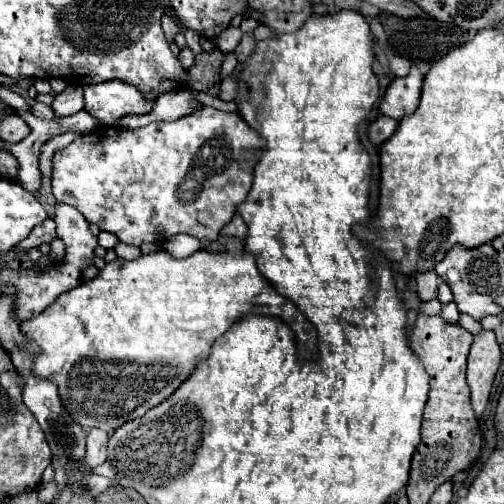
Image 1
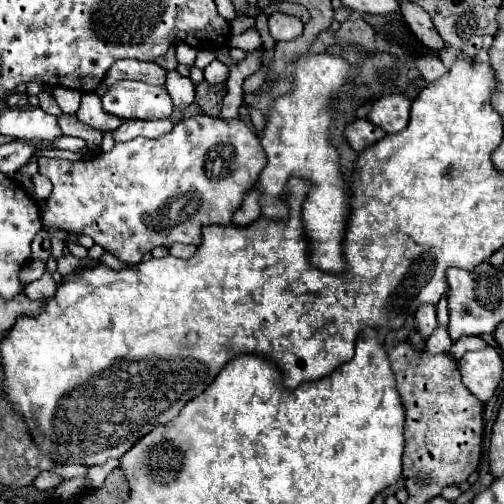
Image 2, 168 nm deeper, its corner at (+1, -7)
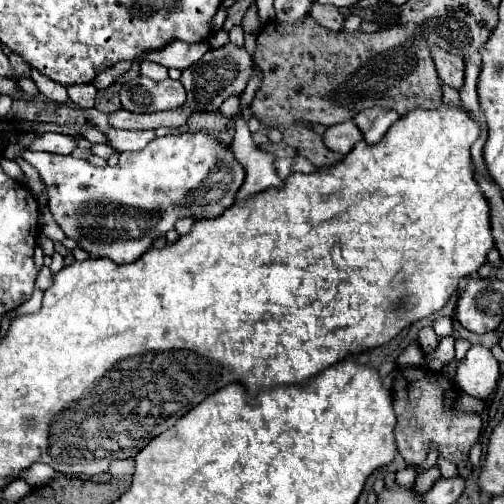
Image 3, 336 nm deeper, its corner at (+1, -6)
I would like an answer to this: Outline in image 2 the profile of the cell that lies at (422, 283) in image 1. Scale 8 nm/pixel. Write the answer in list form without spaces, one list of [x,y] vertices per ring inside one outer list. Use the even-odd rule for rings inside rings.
[[[428,303],[420,305],[416,311],[416,323],[418,323],[418,331],[422,333],[422,337],[428,337],[436,329],[436,307]]]

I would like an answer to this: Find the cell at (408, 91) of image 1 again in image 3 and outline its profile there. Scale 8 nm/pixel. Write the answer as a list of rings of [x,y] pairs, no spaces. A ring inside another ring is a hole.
[[[374,106],[374,108],[358,112],[354,116],[354,124],[360,128],[366,144],[376,144],[398,118],[400,118],[398,112]]]

